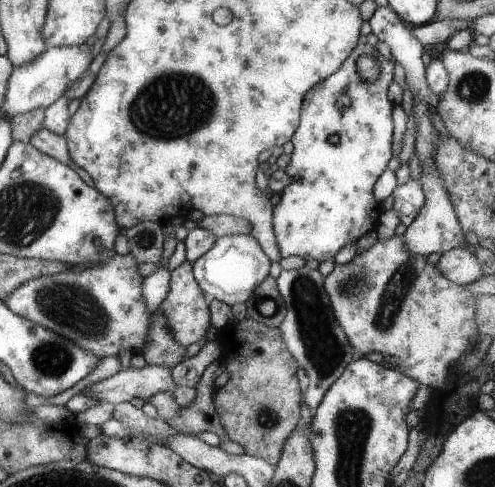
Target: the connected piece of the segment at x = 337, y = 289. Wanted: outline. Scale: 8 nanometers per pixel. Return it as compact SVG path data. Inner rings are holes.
M394 234L355 254L349 262L334 265L324 276L323 286L327 293L335 320L344 330L349 344L360 355L379 352L382 356L397 359L397 370L414 378L420 385L438 389L449 378L451 363L467 354L466 348L479 339L477 323L474 322L475 295L449 280L424 256L411 256L405 249L401 236Z

